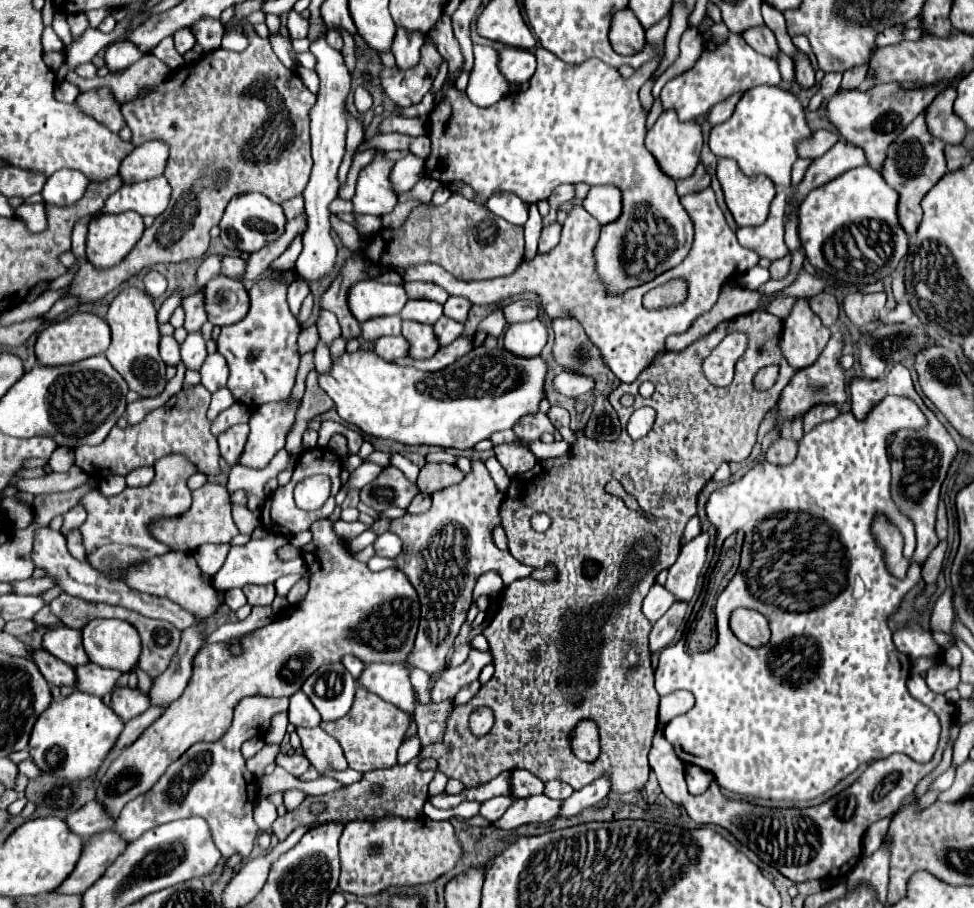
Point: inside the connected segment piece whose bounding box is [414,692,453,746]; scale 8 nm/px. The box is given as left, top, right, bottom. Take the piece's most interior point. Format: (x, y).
(431, 718)

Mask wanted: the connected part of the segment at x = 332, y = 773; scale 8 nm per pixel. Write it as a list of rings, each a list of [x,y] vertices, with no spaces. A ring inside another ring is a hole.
[[[346,768],[346,770],[326,770],[322,776],[328,776],[328,778],[334,778],[334,780],[338,780],[338,782],[342,782],[342,784],[354,784],[354,782],[358,782],[360,778],[362,778],[362,774],[360,772],[354,772],[354,770],[350,770],[350,768]]]

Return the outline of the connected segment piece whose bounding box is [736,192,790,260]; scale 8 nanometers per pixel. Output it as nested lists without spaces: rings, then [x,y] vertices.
[[[780,192],[772,200],[770,216],[764,224],[754,228],[738,228],[736,236],[738,242],[754,250],[760,258],[778,260],[784,258],[784,254],[790,254],[788,246],[784,244],[784,220],[786,220],[786,206],[788,206],[788,194]]]

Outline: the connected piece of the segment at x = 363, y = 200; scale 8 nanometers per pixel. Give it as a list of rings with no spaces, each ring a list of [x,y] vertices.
[[[378,150],[374,156],[376,158],[360,170],[352,204],[354,212],[358,214],[384,216],[396,206],[396,190],[390,180],[394,162],[382,150]]]

